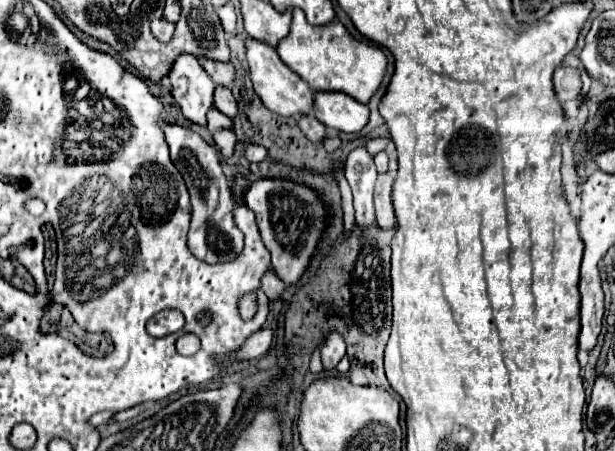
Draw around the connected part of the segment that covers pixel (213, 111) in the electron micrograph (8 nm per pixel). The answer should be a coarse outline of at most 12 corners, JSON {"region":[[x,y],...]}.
{"region":[[216,107],[208,109],[208,131],[232,125]]}

